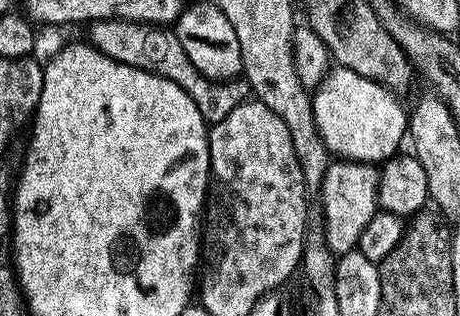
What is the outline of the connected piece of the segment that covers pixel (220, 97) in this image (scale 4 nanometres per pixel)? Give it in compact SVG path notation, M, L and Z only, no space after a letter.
M101 19L89 24L88 31L90 31L88 36L90 46L96 48L101 55L106 55L117 63L144 69L148 73L159 75L180 85L180 89L184 89L184 93L192 97L196 109L200 109L202 118L207 124L213 125L224 121L224 117L228 117L228 113L232 113L232 109L236 109L241 103L247 102L251 94L250 84L241 78L215 81L204 77L194 68L192 61L188 61L188 53L184 53L184 45L180 45L177 35L165 26L153 23L129 23L123 19Z

